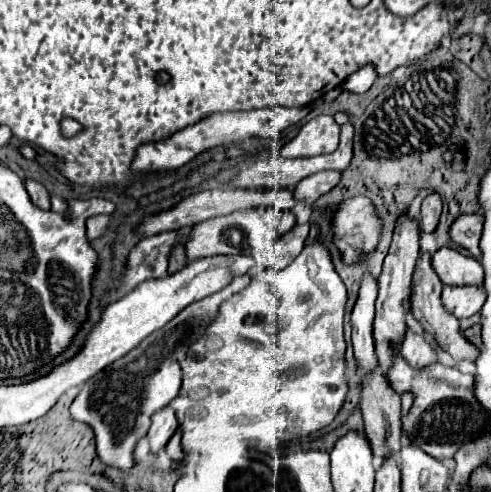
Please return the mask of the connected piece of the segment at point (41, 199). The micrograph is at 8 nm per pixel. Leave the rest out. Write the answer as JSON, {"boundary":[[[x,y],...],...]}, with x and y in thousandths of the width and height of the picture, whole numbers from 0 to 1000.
{"boundary":[[[51,366],[51,382],[59,390],[59,402],[71,419],[79,419],[84,427],[104,427],[104,411],[100,411],[100,390],[88,374],[71,370],[71,366]]]}

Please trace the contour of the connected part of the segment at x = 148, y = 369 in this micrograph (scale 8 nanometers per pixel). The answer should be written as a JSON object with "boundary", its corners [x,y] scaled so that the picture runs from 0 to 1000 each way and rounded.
{"boundary":[[[507,557],[487,561],[450,593],[385,618],[344,659],[336,659],[336,667],[303,679],[279,707],[222,740],[214,752],[206,752],[161,789],[161,801],[149,813],[141,837],[149,854],[169,858],[189,874],[206,939],[242,947],[251,955],[263,955],[271,947],[271,911],[275,898],[299,878],[303,846],[328,825],[344,821],[369,789],[365,736],[377,728],[377,715],[385,715],[393,691],[418,679],[418,667],[430,659],[434,642],[442,642],[450,614],[495,589],[507,573]]]}

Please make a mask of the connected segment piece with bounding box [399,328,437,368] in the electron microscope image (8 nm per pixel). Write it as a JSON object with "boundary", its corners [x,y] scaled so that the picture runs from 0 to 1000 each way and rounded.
{"boundary":[[[837,667],[825,679],[825,691],[817,699],[817,724],[825,724],[825,732],[833,740],[841,740],[845,748],[870,748],[874,740],[890,736],[886,715],[878,711],[878,703],[866,695],[862,683],[853,683],[849,675],[841,675]]]}

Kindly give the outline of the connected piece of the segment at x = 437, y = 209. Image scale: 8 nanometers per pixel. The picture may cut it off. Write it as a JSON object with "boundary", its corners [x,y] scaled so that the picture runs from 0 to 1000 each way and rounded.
{"boundary":[[[878,390],[870,402],[862,402],[853,455],[857,455],[857,467],[866,476],[886,467],[886,459],[894,451],[894,439],[898,439],[898,423],[902,423],[902,411],[898,411],[898,398],[890,390]]]}

